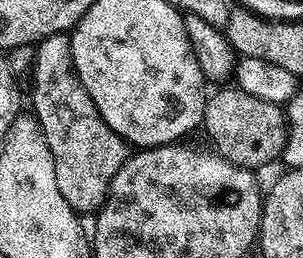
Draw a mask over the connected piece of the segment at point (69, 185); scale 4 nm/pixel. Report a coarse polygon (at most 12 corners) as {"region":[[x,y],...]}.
{"region":[[46,36],[32,65],[58,192],[103,206],[129,143],[76,75],[72,39]]}

